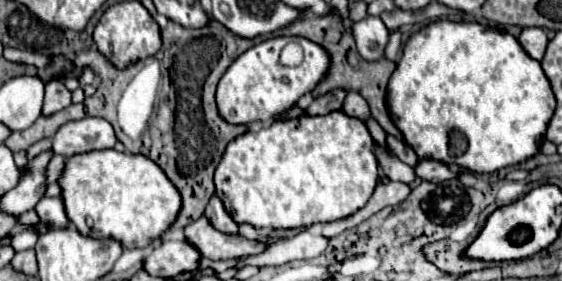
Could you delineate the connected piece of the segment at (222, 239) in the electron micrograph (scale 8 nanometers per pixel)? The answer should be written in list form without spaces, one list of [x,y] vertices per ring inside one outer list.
[[[201,216],[197,222],[185,228],[187,242],[191,242],[205,258],[211,260],[233,260],[233,258],[247,258],[261,254],[267,244],[259,240],[247,240],[239,234],[223,234]]]

